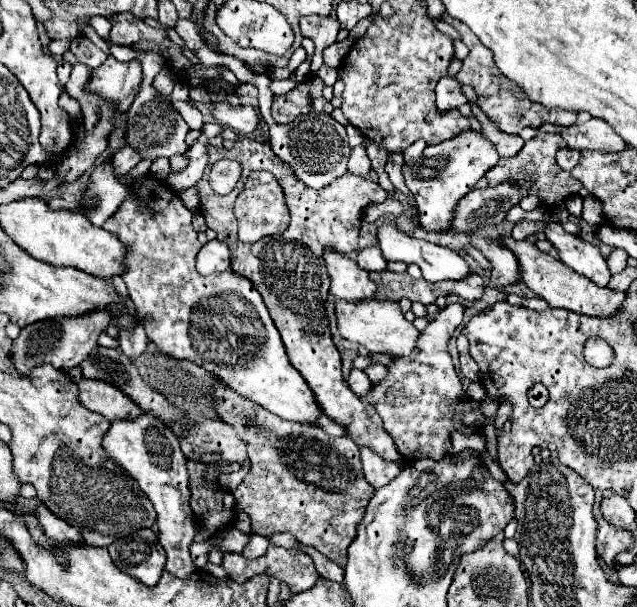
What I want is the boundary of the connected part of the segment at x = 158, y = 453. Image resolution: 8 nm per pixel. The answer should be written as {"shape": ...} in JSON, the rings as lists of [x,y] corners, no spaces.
{"shape":[[[142,413],[132,421],[116,419],[110,423],[110,429],[104,433],[102,447],[106,453],[122,465],[140,485],[140,489],[152,501],[158,513],[158,539],[166,551],[166,571],[178,577],[190,577],[196,567],[188,553],[188,547],[196,535],[194,513],[190,509],[190,491],[188,491],[188,471],[186,471],[186,457],[180,451],[178,437],[174,431],[156,415]]]}

